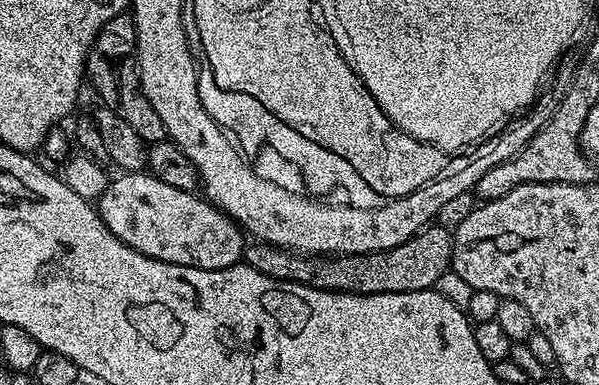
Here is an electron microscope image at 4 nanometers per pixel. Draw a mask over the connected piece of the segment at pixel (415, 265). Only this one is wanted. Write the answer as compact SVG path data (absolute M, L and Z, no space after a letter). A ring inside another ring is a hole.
M431 223L411 241L400 243L400 247L392 247L383 253L344 253L334 256L307 255L305 253L295 253L288 249L279 249L276 245L250 243L244 250L244 261L245 264L272 279L292 281L296 285L307 285L313 289L331 289L337 293L380 295L381 293L403 293L404 291L424 291L425 289L435 288L440 275L444 275L450 269L451 244L451 230L445 229L443 225Z

